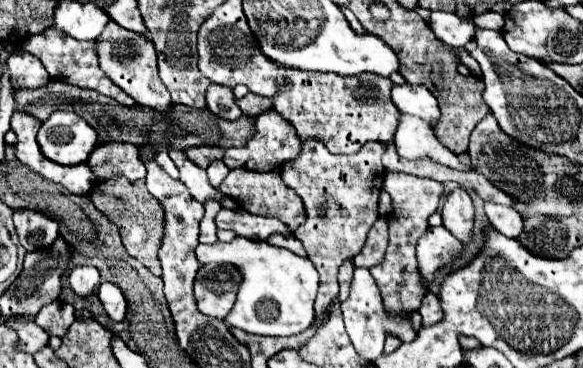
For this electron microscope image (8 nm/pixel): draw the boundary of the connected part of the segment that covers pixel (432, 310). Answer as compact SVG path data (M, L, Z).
M428 292L426 298L422 300L422 306L420 306L418 312L422 314L422 324L424 324L424 326L430 326L430 324L438 322L438 320L442 318L442 308L440 308L440 304L438 304L436 294Z

